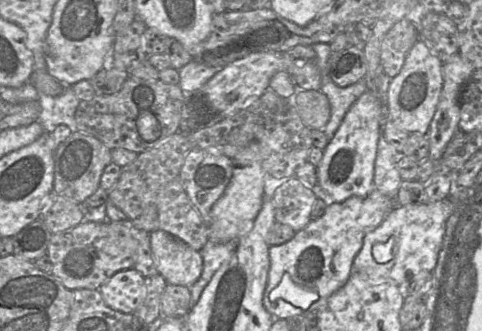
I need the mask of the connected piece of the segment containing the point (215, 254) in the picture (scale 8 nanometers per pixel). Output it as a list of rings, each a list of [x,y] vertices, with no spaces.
[[[208,240],[205,246],[200,250],[203,258],[203,269],[198,280],[190,287],[191,308],[197,304],[202,291],[211,280],[219,267],[227,262],[233,255],[235,249],[234,242],[214,242]]]

